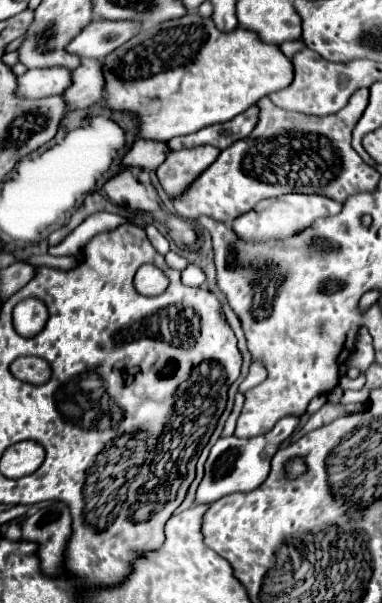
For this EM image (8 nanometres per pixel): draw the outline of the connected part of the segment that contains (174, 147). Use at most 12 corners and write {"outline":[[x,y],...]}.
{"outline":[[258,109],[198,133],[174,137],[170,151],[212,145],[222,151],[248,137],[256,127]]}

